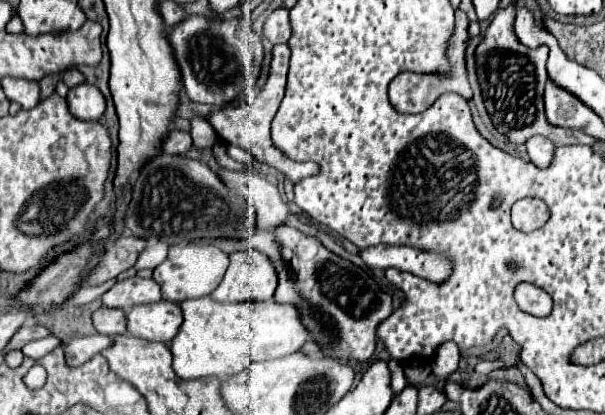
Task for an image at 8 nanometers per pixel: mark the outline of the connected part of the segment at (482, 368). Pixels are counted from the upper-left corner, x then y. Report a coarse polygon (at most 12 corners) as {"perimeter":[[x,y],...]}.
{"perimeter":[[481,360],[476,365],[476,373],[488,375],[505,367],[504,361]]}

